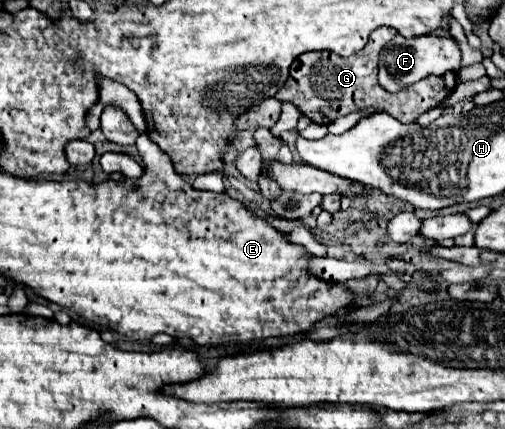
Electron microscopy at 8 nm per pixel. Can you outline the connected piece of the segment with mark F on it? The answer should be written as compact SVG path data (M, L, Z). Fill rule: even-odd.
M395 35L379 53L379 83L387 91L397 93L405 85L417 83L427 75L445 75L447 71L457 71L459 65L461 65L461 51L451 37L425 35L425 37L407 39L407 37Z

